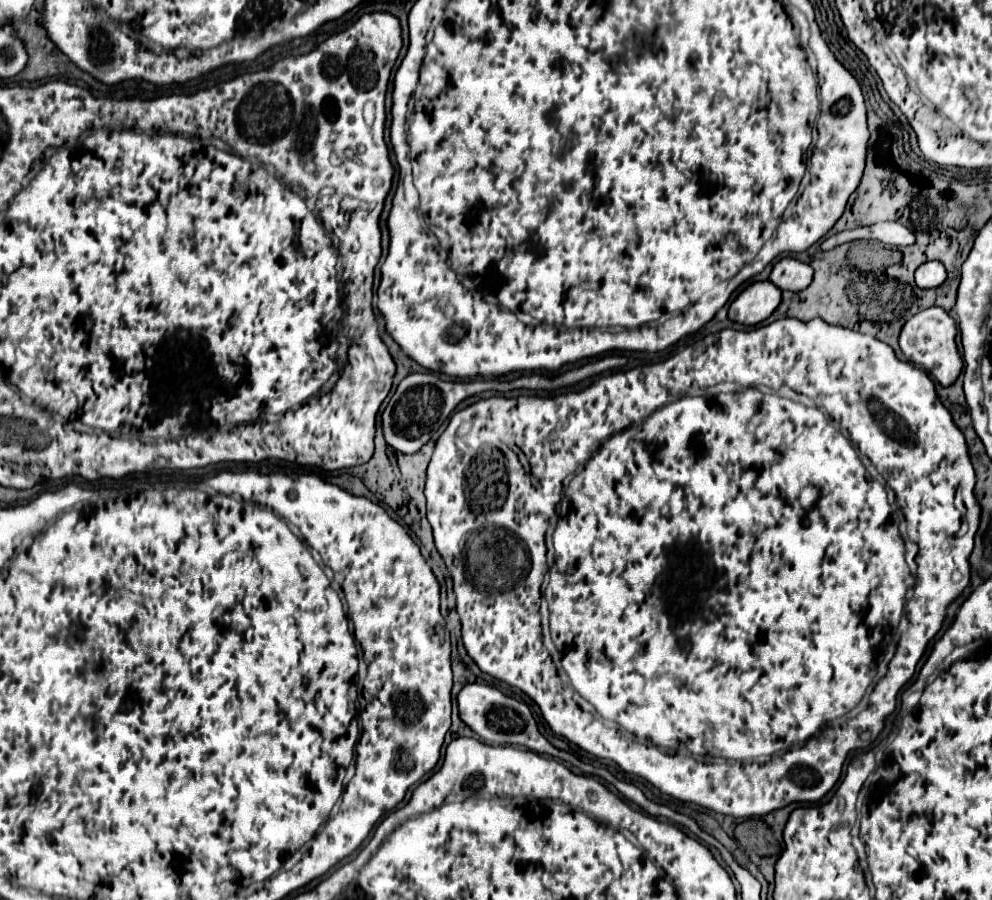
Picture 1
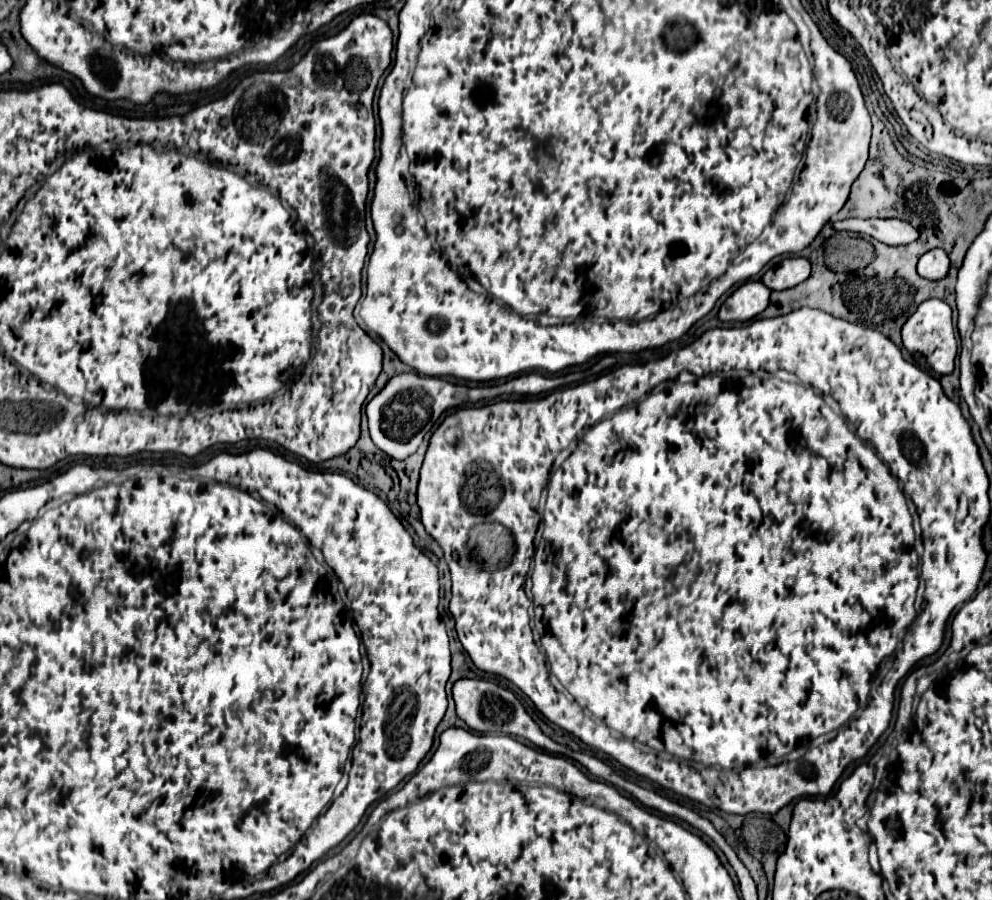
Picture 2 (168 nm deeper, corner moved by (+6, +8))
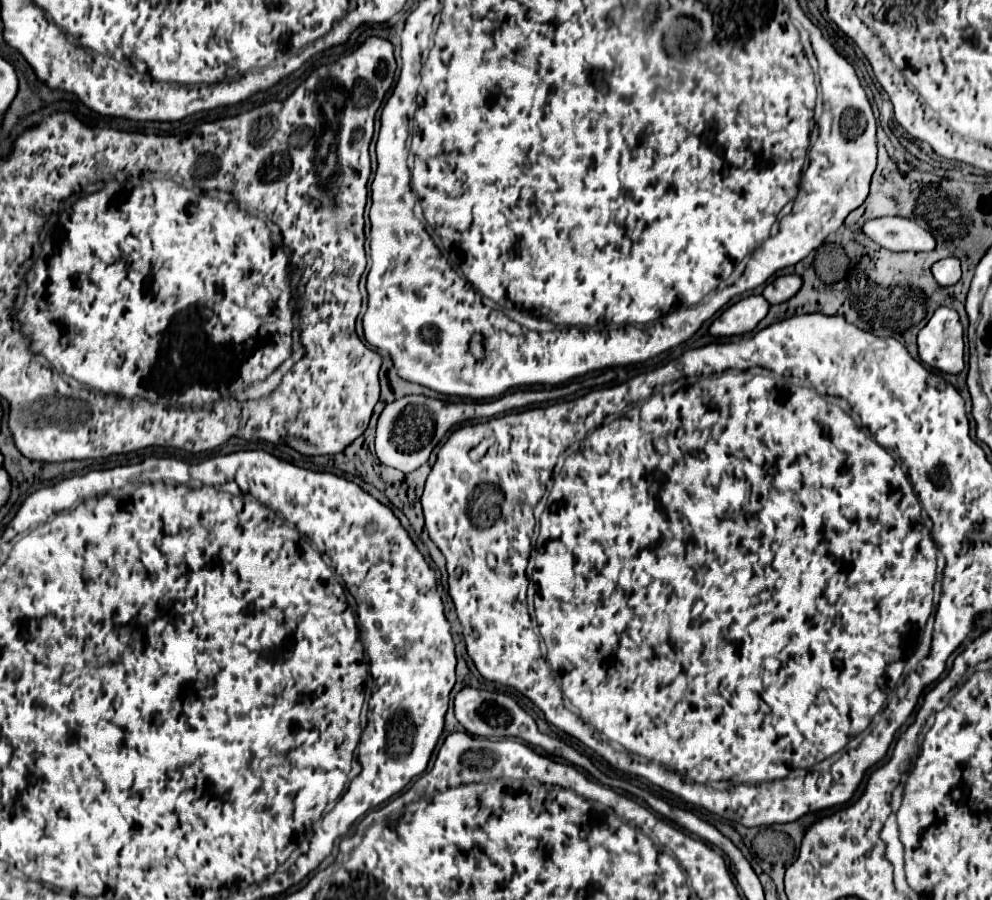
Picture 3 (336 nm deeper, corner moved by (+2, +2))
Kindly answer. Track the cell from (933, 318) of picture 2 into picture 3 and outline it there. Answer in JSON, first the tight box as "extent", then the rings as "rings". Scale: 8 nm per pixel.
{"extent":[917,308,963,374],"rings":[[[937,308],[917,336],[919,358],[925,366],[947,374],[963,370],[963,328],[951,308]]]}

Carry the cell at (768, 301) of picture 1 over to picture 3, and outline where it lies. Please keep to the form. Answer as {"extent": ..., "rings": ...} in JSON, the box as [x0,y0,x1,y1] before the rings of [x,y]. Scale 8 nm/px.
{"extent":[711,296,769,336],"rings":[[[747,296],[729,306],[717,320],[713,320],[711,336],[735,336],[751,332],[769,312],[769,302],[763,296]]]}

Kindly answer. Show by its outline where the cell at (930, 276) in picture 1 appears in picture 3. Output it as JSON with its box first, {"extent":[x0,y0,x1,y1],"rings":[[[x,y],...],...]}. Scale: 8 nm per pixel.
{"extent":[931,258,961,286],"rings":[[[943,258],[931,266],[931,274],[939,286],[953,286],[961,278],[961,268],[957,258]]]}

